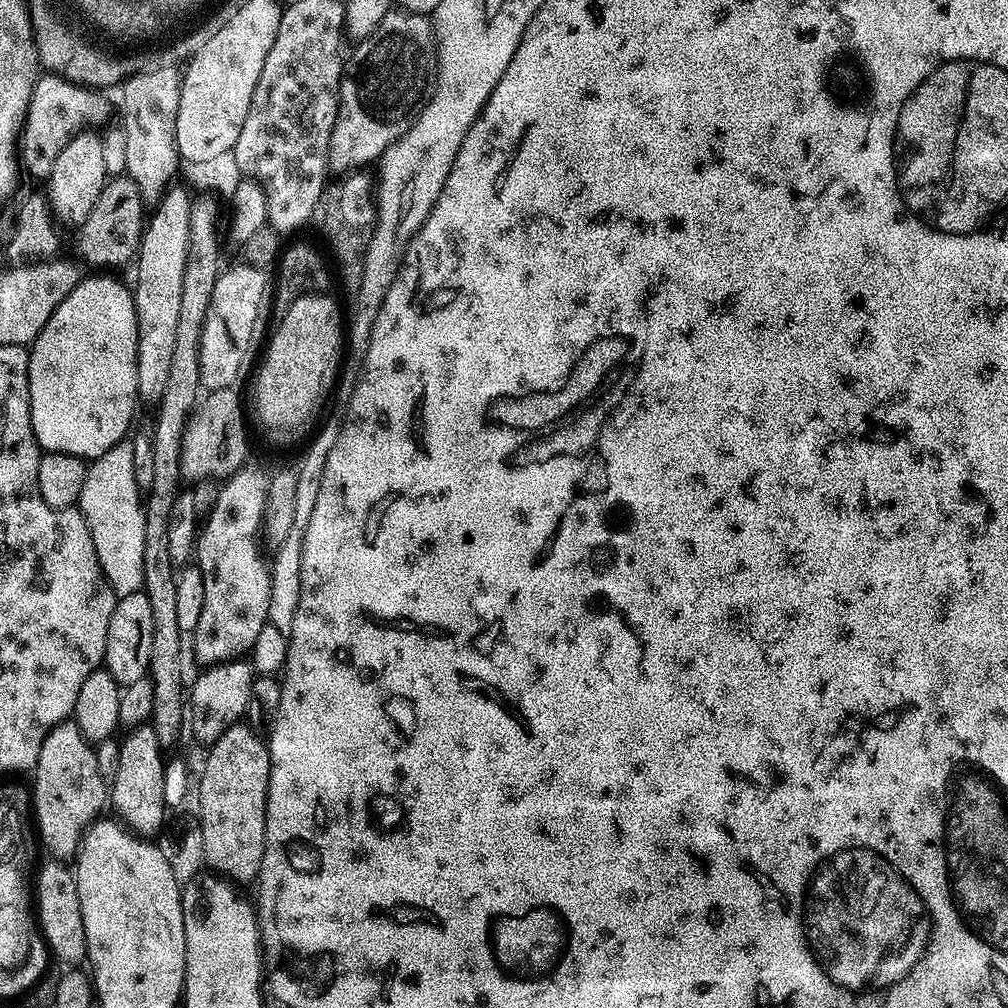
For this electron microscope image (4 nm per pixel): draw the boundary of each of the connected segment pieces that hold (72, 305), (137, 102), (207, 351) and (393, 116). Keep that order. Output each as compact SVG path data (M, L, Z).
M112 274L92 275L96 276L90 277L89 280L88 277L81 279L76 289L56 307L54 314L46 322L46 326L32 341L28 352L28 405L32 419L32 433L36 436L36 443L45 453L60 452L63 456L79 457L84 462L96 460L129 435L133 427L132 415L136 412L136 400L138 401L138 318L134 310L132 288L124 285L120 280L115 280L112 277L115 275Z
M160 66L160 74L149 74L147 70L142 70L140 72L140 78L134 78L132 76L132 82L128 84L126 92L123 92L121 88L117 87L114 92L115 99L120 102L120 116L124 121L122 121L122 127L124 129L124 137L126 138L126 166L124 171L131 180L136 183L138 190L140 191L140 197L146 202L156 202L159 201L160 197L163 195L165 188L169 185L168 179L176 172L176 167L182 164L180 159L180 153L176 151L176 141L174 139L174 125L176 122L176 111L178 110L178 102L180 101L180 81L182 79L181 73L177 71L175 67L168 66L168 74L162 74L162 66Z
M237 262L233 268L226 267L219 273L214 282L214 290L210 297L209 309L206 310L205 324L202 326L200 344L200 387L208 392L217 392L223 388L231 388L236 379L253 363L252 343L256 340L256 323L264 312L264 295L270 292L270 276L265 269L256 268L252 264Z
M403 10L388 12L373 32L355 47L347 57L344 74L340 78L340 105L328 147L328 167L336 174L348 174L363 169L363 164L371 160L372 163L379 161L382 153L394 141L402 138L402 134L406 134L420 116L430 99L430 89L436 78L434 24L427 15Z

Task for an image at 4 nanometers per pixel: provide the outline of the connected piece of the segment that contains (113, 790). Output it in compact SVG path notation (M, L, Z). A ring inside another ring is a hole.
M145 722L133 727L129 732L132 733L125 740L119 741L118 770L114 774L114 782L110 785L110 804L111 807L112 804L116 807L115 815L133 833L144 838L152 838L163 826L164 812L166 813L162 794L166 760L165 757L160 757L162 749L151 723Z

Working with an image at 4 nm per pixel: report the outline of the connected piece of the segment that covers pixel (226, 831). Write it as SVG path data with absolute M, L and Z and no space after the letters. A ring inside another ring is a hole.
M237 722L229 726L216 740L211 741L204 769L200 772L200 816L204 863L213 873L243 886L260 875L260 863L266 842L266 806L268 805L268 779L270 758L263 735L259 736L247 723Z

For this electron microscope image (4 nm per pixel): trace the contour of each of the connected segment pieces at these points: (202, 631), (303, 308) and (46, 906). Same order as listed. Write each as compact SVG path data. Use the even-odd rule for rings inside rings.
M245 466L233 472L220 484L220 493L214 506L207 512L208 520L199 525L196 546L194 549L194 564L202 574L204 601L202 614L198 618L198 626L190 633L190 651L196 658L197 665L211 666L224 664L251 653L262 626L266 626L270 608L270 582L272 569L269 557L264 557L260 549L262 545L262 529L264 527L264 507L268 493L269 473L260 468Z
M309 294L296 299L279 317L280 325L264 352L264 361L255 365L250 416L256 419L265 438L276 444L292 444L309 435L308 427L315 422L328 396L328 387L336 380L336 371L340 368L340 348L342 352L342 320L340 324L340 308L330 297L328 294Z
M56 858L48 861L40 868L36 880L34 876L34 908L38 913L38 928L44 931L43 943L49 953L61 960L64 966L80 966L85 963L88 955L86 938L84 937L84 923L82 910L76 893L76 878L71 867ZM64 963L64 964L63 964ZM81 963L81 964L80 964Z

